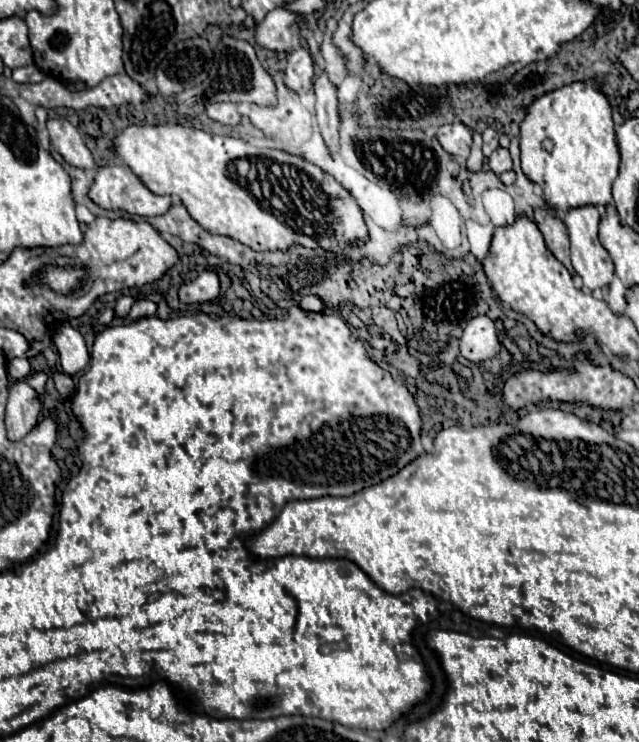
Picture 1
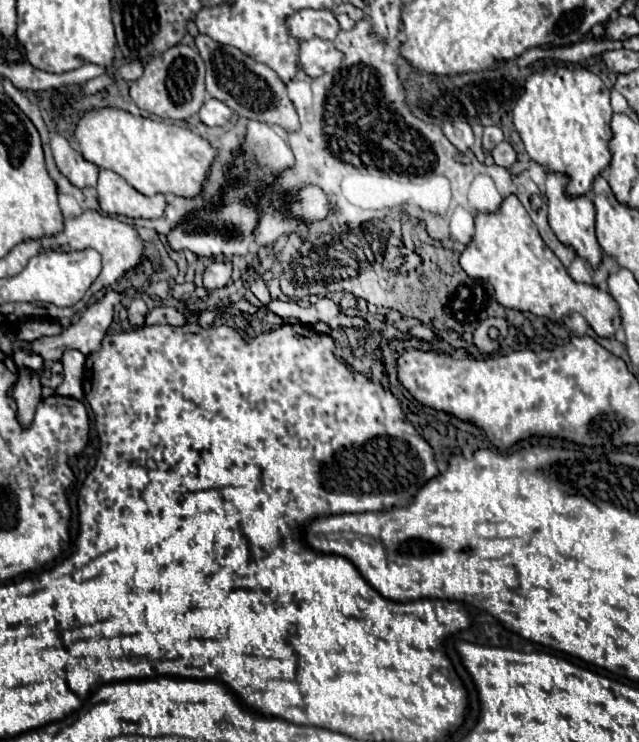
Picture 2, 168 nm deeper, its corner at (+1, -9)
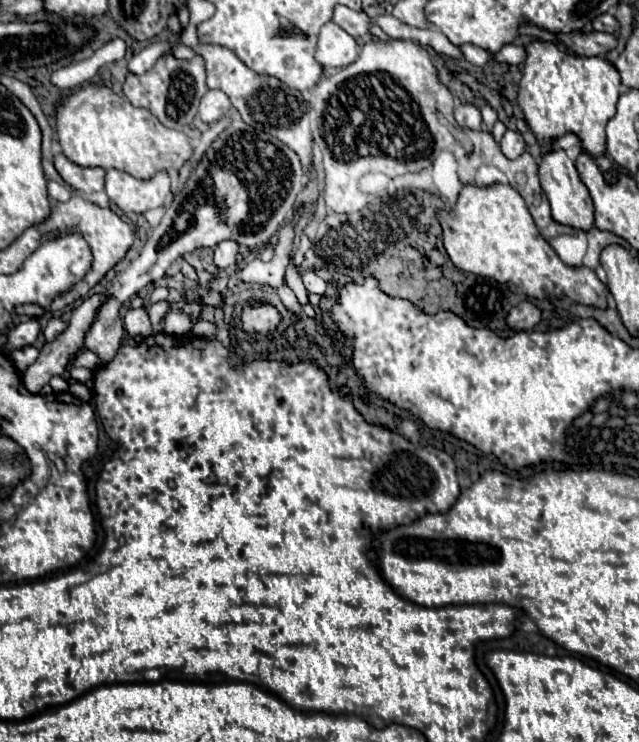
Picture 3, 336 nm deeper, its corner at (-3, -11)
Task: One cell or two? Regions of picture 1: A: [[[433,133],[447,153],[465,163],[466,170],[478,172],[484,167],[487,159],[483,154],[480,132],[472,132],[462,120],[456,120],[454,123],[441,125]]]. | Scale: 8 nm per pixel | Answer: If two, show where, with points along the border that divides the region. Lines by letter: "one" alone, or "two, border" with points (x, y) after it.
A: two, border (474, 132), (472, 136), (473, 142), (465, 161)

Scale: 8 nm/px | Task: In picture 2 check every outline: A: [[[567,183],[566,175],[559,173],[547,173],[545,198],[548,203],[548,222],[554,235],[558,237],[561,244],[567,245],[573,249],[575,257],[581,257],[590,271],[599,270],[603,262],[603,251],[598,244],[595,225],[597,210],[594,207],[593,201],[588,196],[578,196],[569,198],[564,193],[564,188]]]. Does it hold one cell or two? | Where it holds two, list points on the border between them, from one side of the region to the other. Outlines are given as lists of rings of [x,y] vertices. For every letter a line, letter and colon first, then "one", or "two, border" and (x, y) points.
A: one

